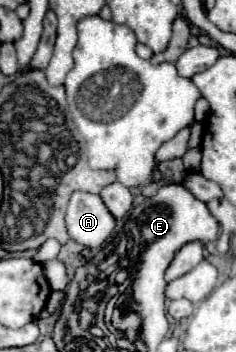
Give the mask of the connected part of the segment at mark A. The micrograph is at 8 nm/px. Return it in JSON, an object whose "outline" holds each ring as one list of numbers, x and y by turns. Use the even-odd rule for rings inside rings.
{"outline":[[76,192,66,212,66,228,70,238,86,248,101,248,110,238,116,218,110,214,98,194]]}

